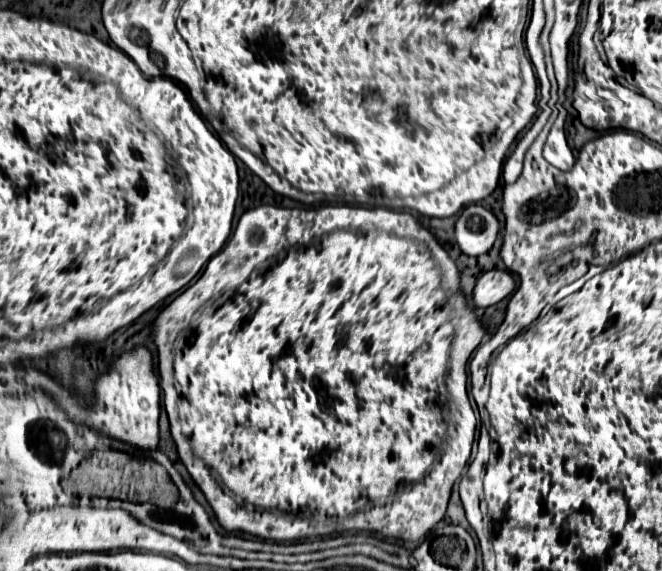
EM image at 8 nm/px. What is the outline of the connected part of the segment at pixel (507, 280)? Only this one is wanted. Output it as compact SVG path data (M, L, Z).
M490 270L486 272L474 288L474 304L480 308L498 304L510 296L516 288L516 282L508 270Z

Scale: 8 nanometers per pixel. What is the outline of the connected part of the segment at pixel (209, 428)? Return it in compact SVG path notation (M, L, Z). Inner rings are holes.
M327 204L317 208L284 208L273 205L260 205L254 209L247 210L242 214L235 230L230 238L230 248L224 246L224 250L220 250L206 266L204 274L196 280L196 284L192 284L188 290L184 290L180 296L176 296L154 320L152 324L152 340L158 348L158 372L160 372L160 388L164 392L164 408L168 412L168 418L170 418L170 432L172 432L172 438L176 442L176 448L178 448L178 456L184 466L186 466L192 480L198 484L198 488L204 492L208 504L212 506L214 514L216 514L216 520L220 522L220 526L227 532L245 533L250 536L264 539L274 540L274 542L294 542L294 540L302 540L302 538L326 538L326 536L334 536L334 534L342 534L342 532L350 532L350 530L368 530L368 532L381 532L382 536L386 539L404 540L404 542L418 542L422 540L446 514L446 506L448 506L448 500L450 500L450 492L452 492L452 486L455 482L461 478L466 467L466 462L470 458L470 448L474 442L474 434L476 431L477 419L472 406L469 401L467 382L468 372L467 365L470 359L470 355L482 342L486 330L482 328L482 322L476 318L474 309L466 304L466 298L462 294L462 314L454 310L454 302L448 298L448 306L446 306L446 288L448 288L448 294L452 294L454 298L460 298L460 272L454 264L454 260L448 256L448 252L438 244L436 236L426 230L424 226L414 216L405 212L397 212L386 208L364 208L362 206L349 206L349 205L332 205ZM286 250L286 256L280 258L280 252ZM232 284L240 284L238 288L230 288L224 292L224 288L232 286ZM190 446L192 446L192 454L200 460L194 460L190 464Z

